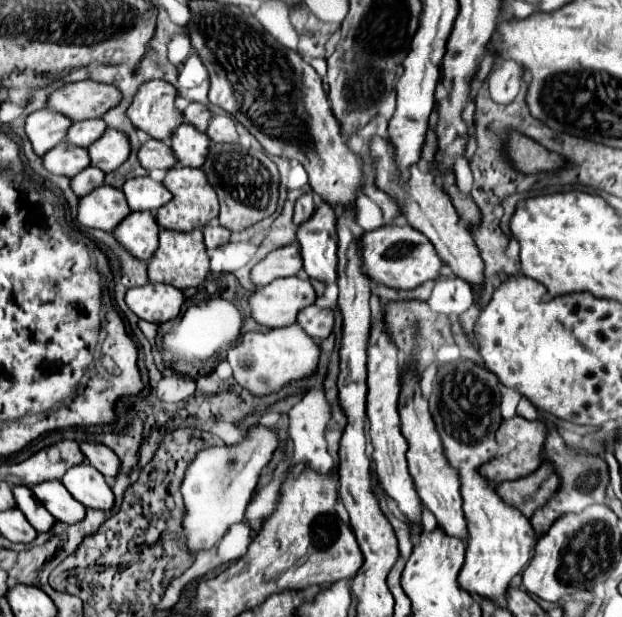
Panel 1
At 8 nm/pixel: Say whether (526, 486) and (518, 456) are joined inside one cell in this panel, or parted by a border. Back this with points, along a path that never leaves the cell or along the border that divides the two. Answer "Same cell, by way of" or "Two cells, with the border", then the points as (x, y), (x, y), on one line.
Two cells, with the border (494, 487), (499, 485), (499, 483), (530, 475), (542, 465), (542, 462)

